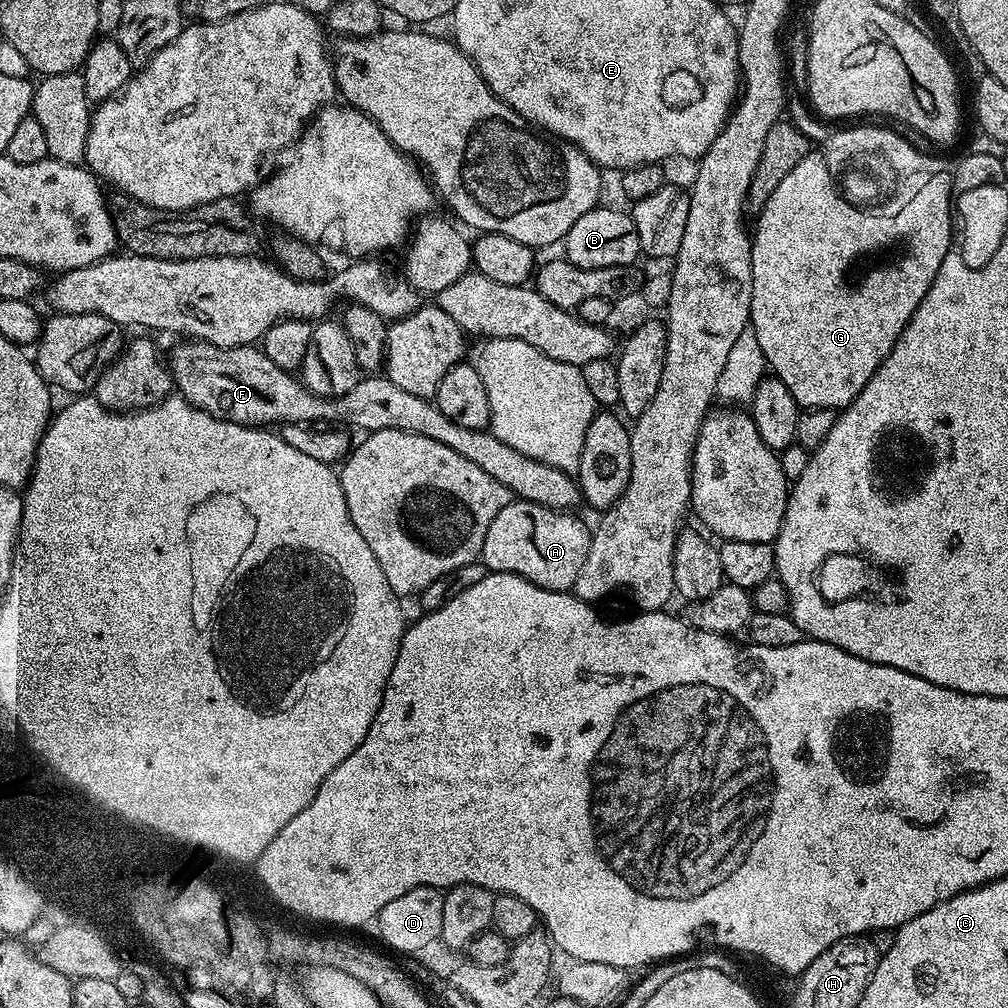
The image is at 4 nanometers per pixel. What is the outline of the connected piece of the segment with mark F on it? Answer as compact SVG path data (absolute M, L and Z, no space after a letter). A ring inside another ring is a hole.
M191 338L180 343L184 344L173 350L170 359L175 391L195 408L201 408L219 420L249 426L327 422L332 426L361 428L364 434L378 430L402 430L434 438L434 442L450 446L450 450L462 454L462 458L470 458L474 466L486 470L492 478L498 478L498 482L502 482L513 497L557 510L572 510L576 503L581 503L579 483L569 473L546 466L546 462L526 458L526 454L518 454L514 446L506 446L506 442L490 430L470 430L468 426L458 426L458 422L446 418L446 414L442 414L429 397L410 394L402 390L402 386L394 386L387 375L365 375L341 396L315 396L293 373L283 372L273 360L266 358L259 347L219 348L205 340Z

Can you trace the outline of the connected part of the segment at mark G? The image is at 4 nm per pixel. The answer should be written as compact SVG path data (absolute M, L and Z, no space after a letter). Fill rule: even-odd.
M809 150L806 158L778 182L774 194L758 210L752 238L752 315L750 327L758 334L764 363L794 394L801 409L843 410L858 398L874 370L898 342L914 310L926 298L926 290L942 266L942 258L953 251L954 193L952 174L936 176L910 207L896 220L881 222L860 216L850 202L838 194L836 182L819 151Z

